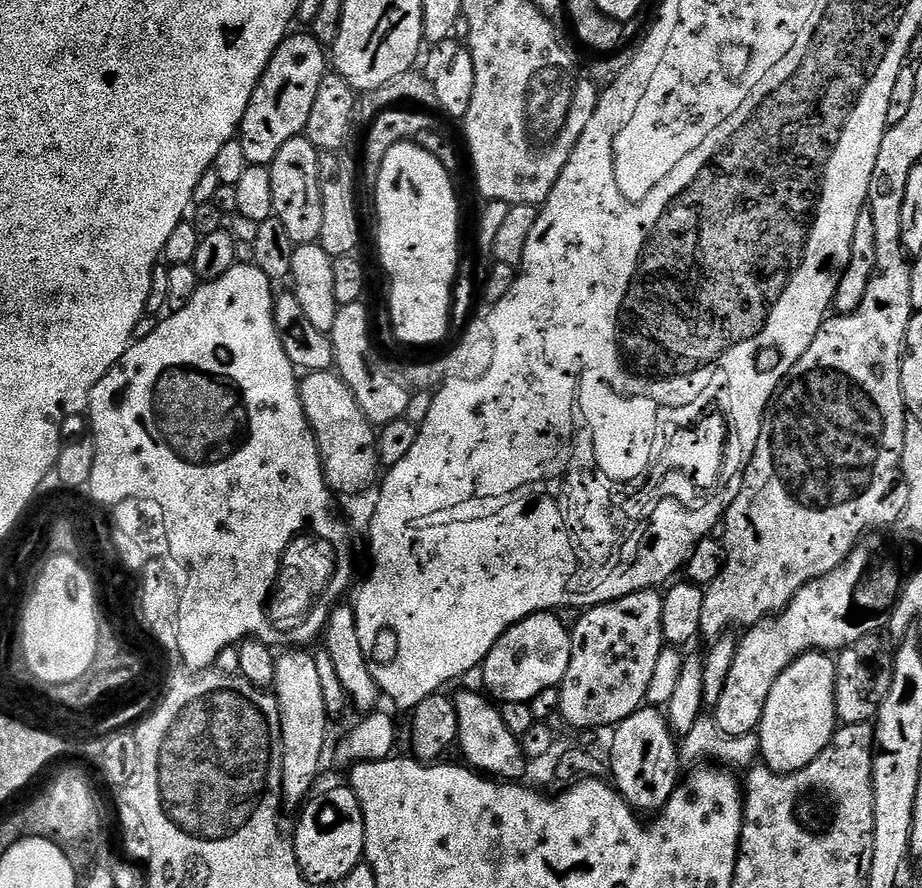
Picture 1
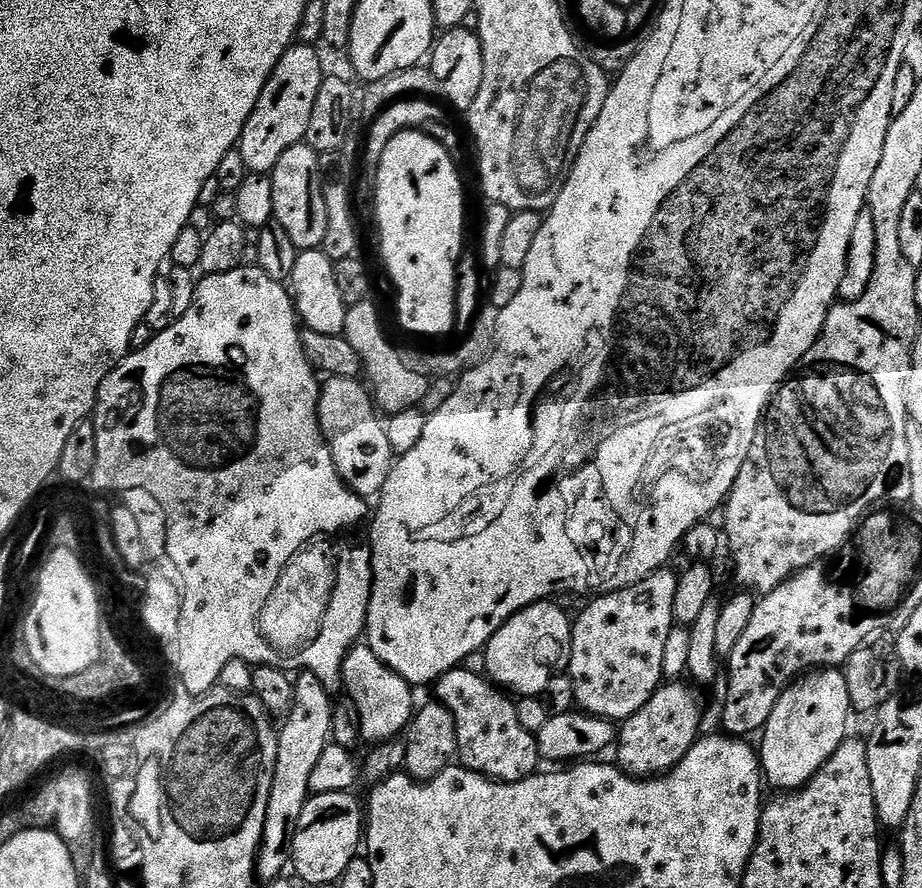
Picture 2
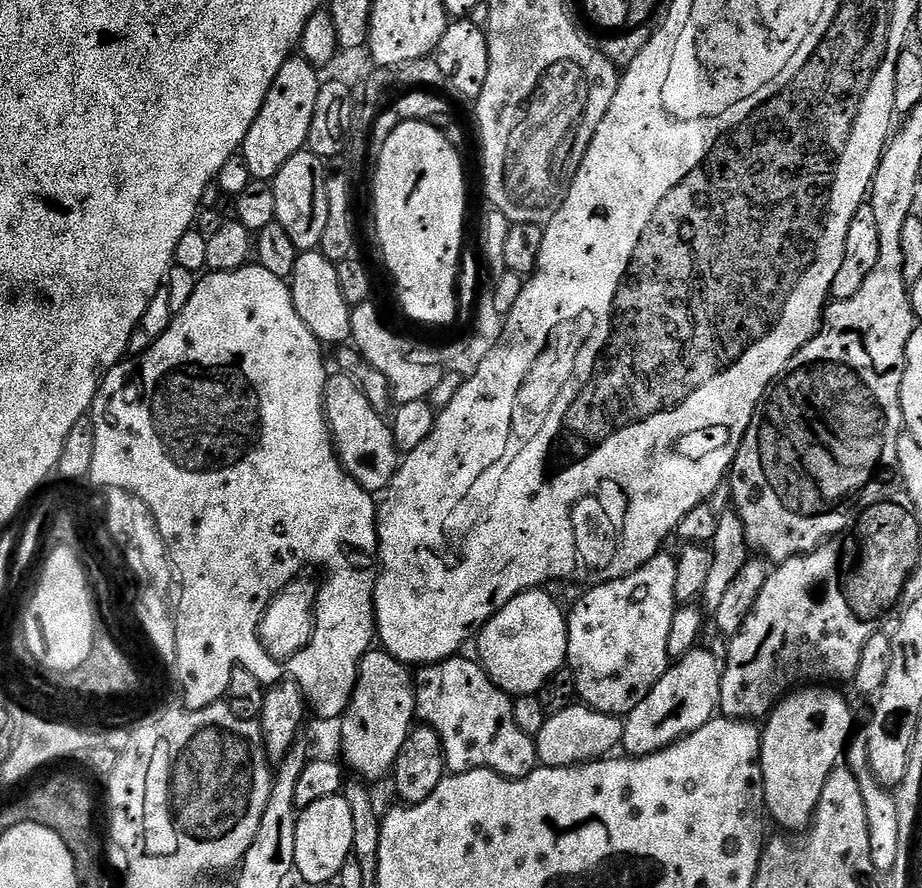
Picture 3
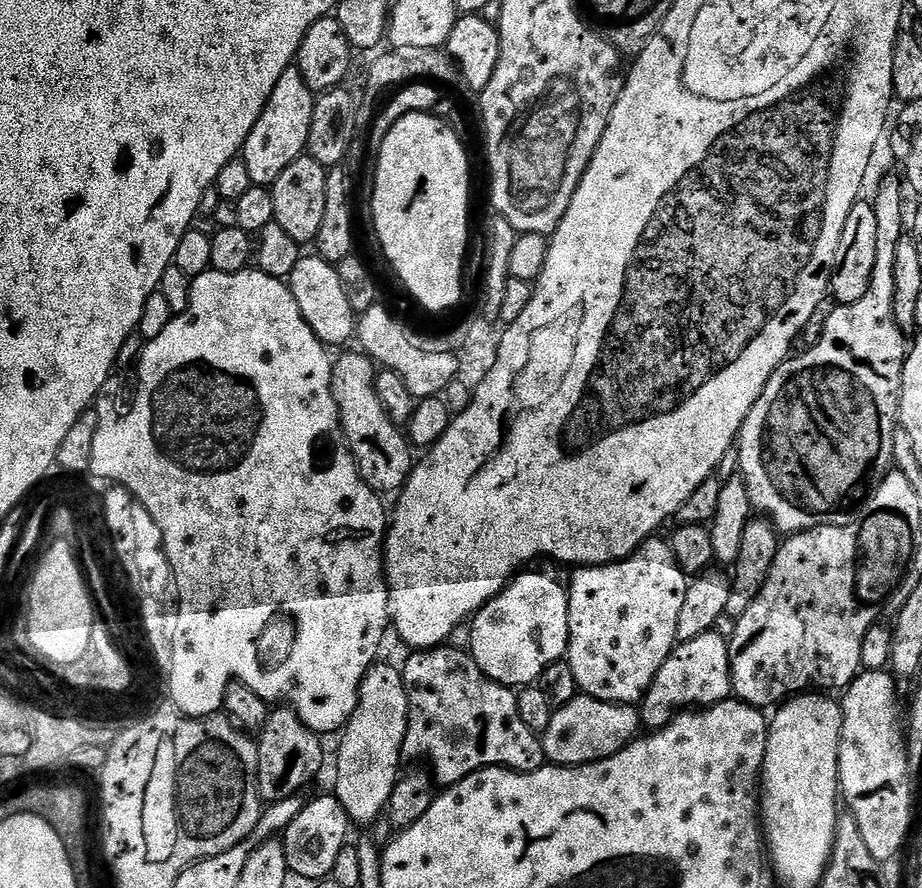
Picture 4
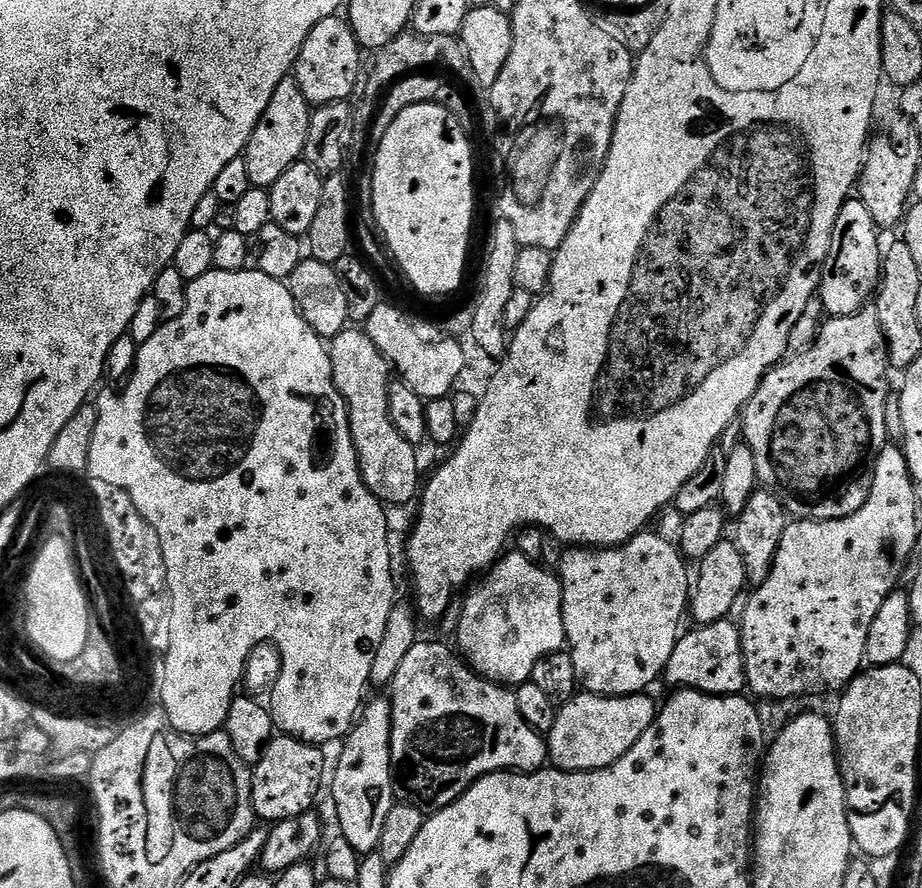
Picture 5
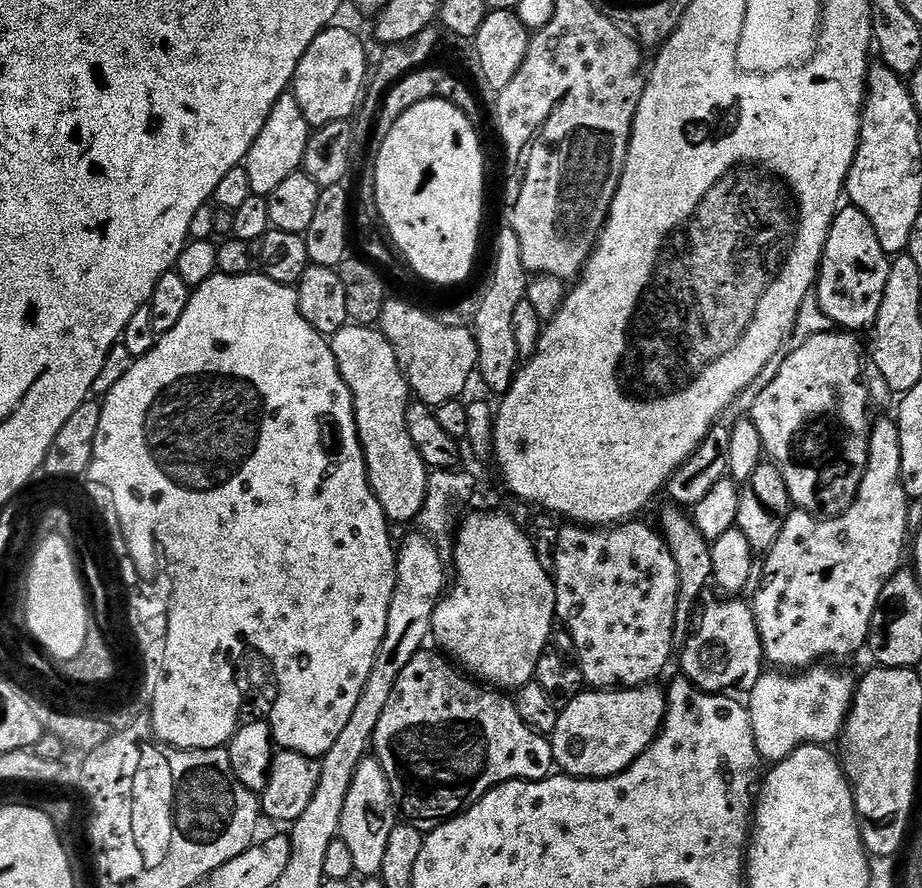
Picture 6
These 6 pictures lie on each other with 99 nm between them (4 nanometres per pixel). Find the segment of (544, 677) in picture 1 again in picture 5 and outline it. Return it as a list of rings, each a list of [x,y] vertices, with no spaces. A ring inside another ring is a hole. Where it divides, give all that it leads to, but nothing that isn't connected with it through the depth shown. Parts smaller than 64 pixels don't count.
[[[508,550],[488,569],[479,581],[481,584],[477,583],[467,593],[469,596],[460,612],[460,625],[456,628],[456,640],[460,643],[463,659],[476,675],[491,680],[493,684],[519,686],[531,681],[534,666],[540,659],[565,647],[564,589],[559,579],[544,568],[524,557],[520,551]]]

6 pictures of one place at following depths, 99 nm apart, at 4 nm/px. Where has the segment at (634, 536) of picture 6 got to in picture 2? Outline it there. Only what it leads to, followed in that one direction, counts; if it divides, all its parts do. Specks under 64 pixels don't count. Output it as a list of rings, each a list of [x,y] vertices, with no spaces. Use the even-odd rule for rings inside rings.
[[[669,570],[651,572],[642,582],[617,592],[605,592],[597,596],[575,617],[572,625],[572,657],[568,660],[567,675],[574,682],[574,694],[581,713],[603,720],[623,722],[629,720],[661,686],[665,679],[662,670],[662,654],[666,650],[666,638],[674,627],[674,594],[677,573]]]

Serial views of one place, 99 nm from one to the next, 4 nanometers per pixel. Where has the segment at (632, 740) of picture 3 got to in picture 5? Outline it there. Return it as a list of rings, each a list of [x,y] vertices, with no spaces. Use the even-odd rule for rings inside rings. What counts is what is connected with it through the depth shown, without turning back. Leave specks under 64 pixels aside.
[[[731,619],[719,620],[713,624],[701,624],[693,627],[693,632],[685,631],[674,646],[674,654],[670,654],[670,662],[664,669],[663,679],[669,680],[672,686],[697,688],[700,692],[708,692],[711,696],[735,696],[745,691],[748,679],[744,669],[744,651],[739,627]]]

